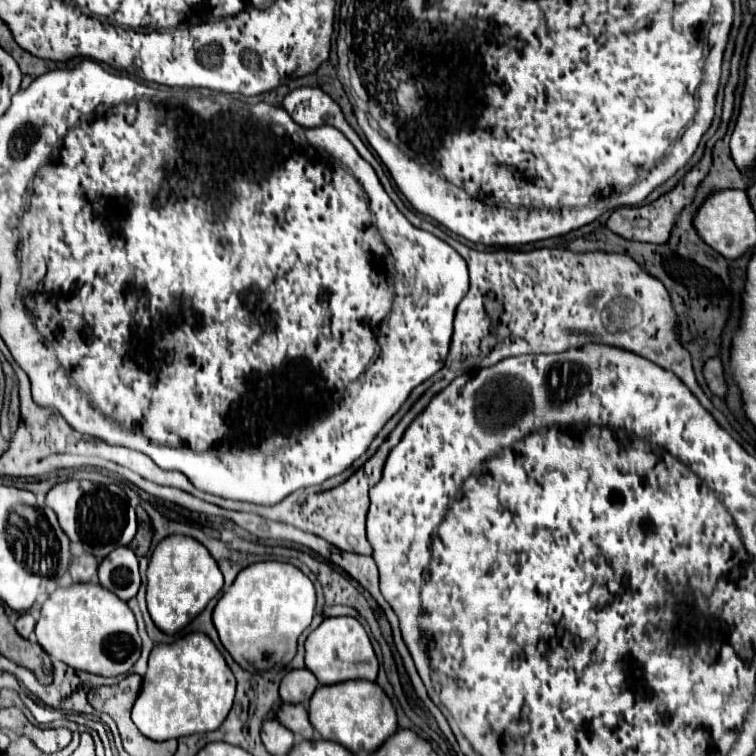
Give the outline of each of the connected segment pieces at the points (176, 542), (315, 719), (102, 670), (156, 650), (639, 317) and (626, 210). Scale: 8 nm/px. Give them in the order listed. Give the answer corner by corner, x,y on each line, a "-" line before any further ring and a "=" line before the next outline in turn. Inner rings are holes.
169,535
153,551
147,567
147,609
163,633
177,633
191,623
221,591
223,575
211,553
193,537
=
353,679
335,685
321,685
309,701
309,719
315,731
323,739
341,743
345,749
357,753
361,749
375,751
381,743
397,731
397,715
391,705
391,699
385,691
367,679
=
73,583
55,589
41,607
35,635
51,659
103,677
129,673
141,655
133,611
99,583
=
189,633
185,637
189,639
175,645
159,643
153,647
149,669
131,711
137,729
153,741
215,731
233,705
235,677
215,643
205,633
=
301,87
301,89
295,89
295,91
291,91
291,93
289,93
289,95
287,95
287,97
285,97
285,101
283,101
283,107
285,107
285,109
287,109
287,113
289,113
289,115
291,115
291,119
293,119
293,121
295,121
295,123
297,123
297,125
301,125
301,127
321,127
321,125
333,125
333,127
335,127
335,129
339,129
339,131
341,131
341,133
343,133
343,135
345,135
345,137
347,137
347,139
349,139
349,141
351,141
351,143
353,143
353,145
355,145
355,149
357,149
357,151
359,151
359,155
361,155
361,157
363,157
363,159
365,159
365,161
369,161
369,163
371,163
371,165
373,165
373,169
375,169
375,173
377,173
377,177
379,177
379,181
381,181
381,185
383,185
383,187
385,187
385,191
387,191
387,193
389,193
389,197
391,197
391,199
393,199
393,201
395,201
395,205
397,205
397,209
399,209
399,211
401,211
401,213
403,213
403,215
405,215
405,217
407,217
407,219
409,219
409,221
411,221
411,223
415,223
415,221
417,221
417,223
415,223
415,225
417,225
417,227
421,227
421,229
427,229
427,231
431,231
431,233
433,233
433,235
437,235
437,237
439,237
439,239
443,239
443,241
445,241
445,243
449,243
449,245
451,245
451,247
453,247
453,249
455,249
455,251
457,251
457,253
459,253
459,255
461,255
461,257
463,257
463,259
465,259
465,261
467,261
467,267
469,267
469,279
471,279
471,287
469,287
469,293
467,293
467,295
465,295
465,299
463,299
463,301
461,301
461,303
459,303
459,307
457,307
457,319
455,319
455,335
453,335
453,339
451,339
451,351
449,351
449,361
447,361
447,365
451,365
451,363
453,363
453,361
455,361
455,359
457,359
457,357
459,357
459,361
461,361
461,363
459,363
459,365
461,365
461,369
463,369
463,365
467,365
467,369
471,369
471,367
479,367
479,365
481,365
481,359
479,359
479,357
477,357
477,355
479,355
479,341
481,341
481,339
483,339
483,335
485,335
485,333
487,333
487,329
489,329
489,321
487,321
487,317
485,317
485,311
483,311
483,297
485,297
485,293
490,293
491,295
501,299
501,301
503,301
503,311
501,311
501,316
500,316
500,322
507,326
509,328
509,333
511,333
511,335
509,335
507,338
505,338
501,343
497,343
497,345
495,345
495,347
491,347
491,351
489,351
489,355
487,355
487,357
485,357
485,359
483,359
483,367
485,367
485,365
493,365
493,363
497,363
497,361
501,361
501,359
505,359
505,357
511,357
511,355
525,355
525,353
533,353
533,355
537,355
537,353
561,353
561,351
567,351
567,349
569,349
569,347
583,347
583,345
585,345
585,343
605,343
605,345
615,345
615,347
623,347
623,349
627,349
627,351
633,351
633,353
637,353
637,355
643,355
643,357
645,357
645,359
649,359
649,361
653,361
653,363
657,363
657,365
661,365
661,367
663,367
663,369
667,369
667,371
673,371
673,373
675,373
675,375
677,375
677,377
679,377
679,379
681,379
681,381
683,381
683,383
685,383
685,385
687,385
687,387
689,387
689,391
691,391
691,393
693,393
693,395
695,395
695,397
697,397
697,381
695,381
695,375
693,375
693,365
691,365
691,355
689,355
689,353
687,353
687,351
685,351
685,349
683,349
683,347
681,347
681,343
679,343
679,341
677,341
677,333
675,333
675,331
673,331
673,325
675,325
675,313
673,313
673,309
671,309
671,305
669,305
669,293
667,293
667,289
665,289
665,287
663,287
663,283
661,283
661,281
657,281
657,279
653,279
653,277
649,277
649,275
647,275
647,273
643,273
643,271
641,271
641,269
639,269
639,265
637,265
637,263
635,263
635,261
633,261
633,259
631,259
631,257
627,257
627,255
617,255
617,253
573,253
573,251
567,251
566,248
564,247
558,247
558,248
540,248
540,249
534,249
532,251
522,251
522,250
511,250
511,249
506,249
506,248
499,248
498,250
494,250
494,251
475,251
475,249
469,249
469,247
467,247
467,245
463,245
463,243
459,243
459,241
457,241
457,239
453,239
453,237
449,237
449,235
447,235
447,233
443,233
443,231
441,231
441,229
439,229
439,227
435,227
435,225
431,225
431,223
427,223
427,221
425,221
425,219
423,219
423,217
419,217
419,215
417,215
417,213
415,213
415,211
411,211
411,209
409,209
409,207
407,207
407,205
405,205
405,201
403,201
403,199
401,199
401,195
399,195
399,193
397,193
397,189
393,189
393,185
391,185
391,179
389,179
389,177
387,177
387,175
385,175
385,171
383,171
383,165
381,165
381,161
379,161
379,159
375,159
375,157
373,157
373,153
371,153
371,151
369,151
369,149
367,149
367,147
365,147
365,143
363,143
363,141
361,141
361,139
359,139
359,135
357,135
357,133
355,133
355,131
353,131
353,129
351,129
351,127
349,127
349,123
347,123
347,121
345,121
345,117
343,117
343,113
341,113
341,109
339,109
339,105
337,105
337,103
335,103
335,101
333,101
333,99
331,99
331,97
329,97
329,95
327,95
327,93
323,93
323,91
321,91
321,89
317,89
317,87
-
621,327
623,327
623,329
625,329
625,327
627,327
627,335
617,335
617,333
619,333
619,331
621,331
=
697,169
697,173
693,175
685,175
685,179
681,179
669,193
661,195
657,201
649,203
649,205
643,205
643,207
619,207
611,213
611,217
607,219
607,229
611,229
613,233
625,237
625,239
631,239
631,241
647,241
647,243
665,243
671,235
671,229
673,229
673,221
675,217
679,215
679,211
683,209
683,205
689,205
693,201
693,195
695,195
695,189
699,185
699,181
705,177
701,175
703,169

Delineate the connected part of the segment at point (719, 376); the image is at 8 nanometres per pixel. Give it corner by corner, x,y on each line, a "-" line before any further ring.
717,357
705,361
703,377
705,377
705,383
707,383
707,387
711,389
713,395
723,397
727,393
727,383
723,379
723,365
721,365
721,361

